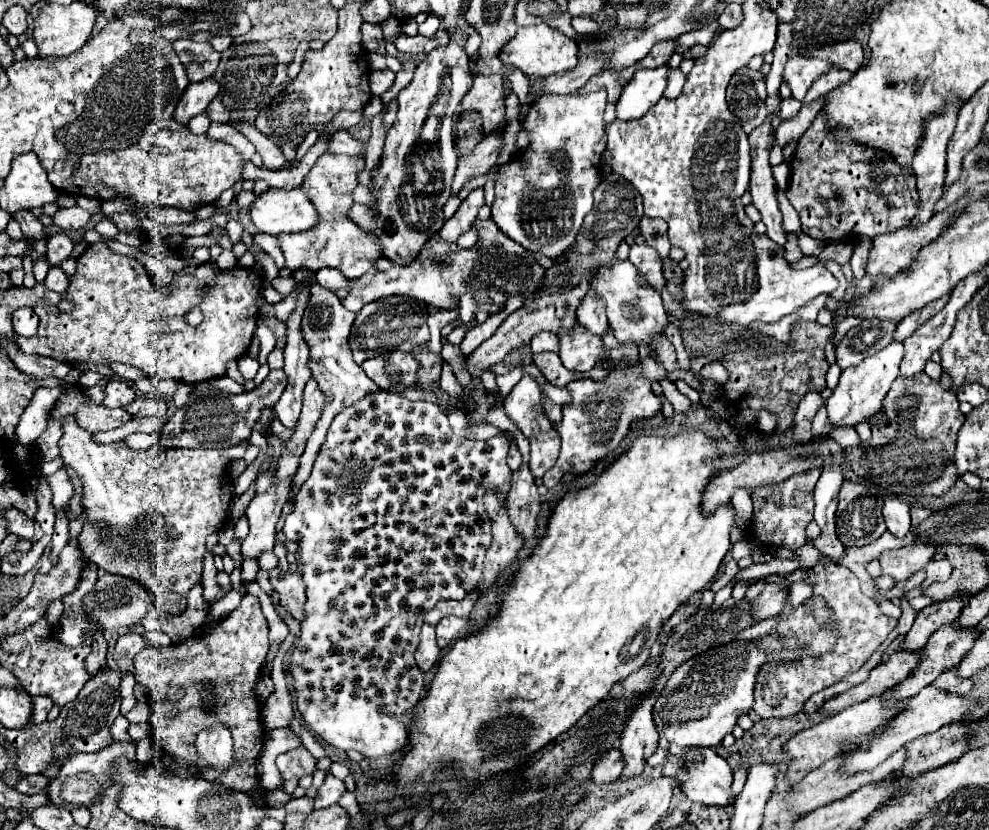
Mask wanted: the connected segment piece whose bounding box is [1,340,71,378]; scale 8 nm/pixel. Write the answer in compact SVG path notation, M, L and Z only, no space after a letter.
M1 340L1 346L11 356L11 360L15 360L15 366L19 366L19 370L23 370L35 378L49 378L49 376L65 378L65 374L71 370L71 364L67 364L67 362L49 360L45 356L27 356L27 354L19 352L15 348L15 344L11 344L9 340Z

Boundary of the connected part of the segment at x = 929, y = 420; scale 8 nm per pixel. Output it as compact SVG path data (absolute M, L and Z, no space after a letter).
M919 372L915 380L903 380L899 376L883 402L883 408L887 408L887 414L891 416L891 424L883 428L871 428L873 436L869 442L861 442L859 446L847 446L847 462L853 468L853 472L861 478L873 480L875 484L883 486L889 492L897 494L927 494L927 496L943 496L959 476L953 454L955 454L955 440L957 432L963 426L965 416L959 410L959 400L953 390L945 390L939 380L929 378L925 372Z

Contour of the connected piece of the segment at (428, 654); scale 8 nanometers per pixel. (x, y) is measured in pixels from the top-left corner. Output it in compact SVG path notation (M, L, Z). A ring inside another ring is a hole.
M423 624L421 628L421 644L415 652L415 660L417 660L417 666L427 672L433 668L433 664L439 660L439 654L441 654L441 648L437 646L437 640L435 640L435 628L429 626L429 624Z

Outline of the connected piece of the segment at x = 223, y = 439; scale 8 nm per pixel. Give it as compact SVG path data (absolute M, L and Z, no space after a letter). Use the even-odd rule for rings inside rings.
M271 370L261 386L235 396L211 390L209 382L195 384L195 394L189 396L189 402L179 408L175 416L163 426L159 444L165 448L219 448L219 444L239 444L239 440L247 440L251 436L261 410L265 406L273 406L285 386L287 376L283 370Z

